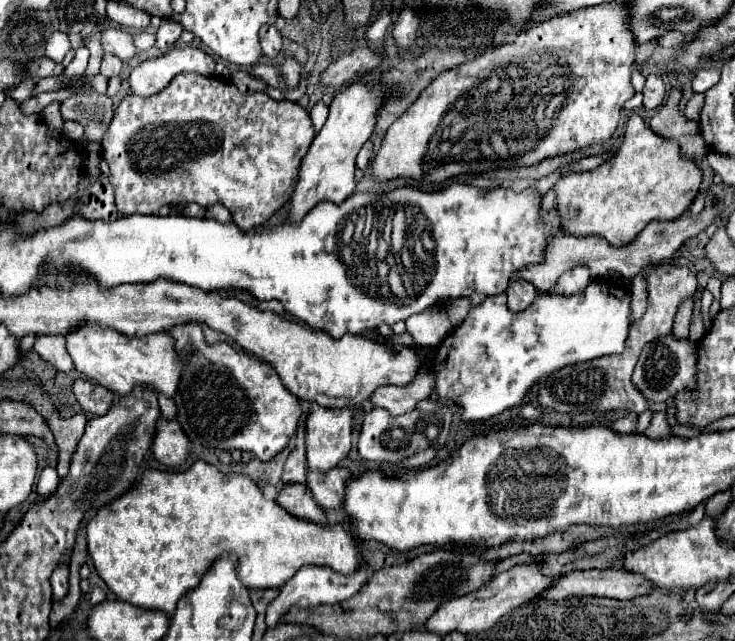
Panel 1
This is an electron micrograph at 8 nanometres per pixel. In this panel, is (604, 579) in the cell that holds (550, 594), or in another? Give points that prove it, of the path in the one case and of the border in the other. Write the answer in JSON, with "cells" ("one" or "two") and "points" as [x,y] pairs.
{"cells":"one","points":[[576,582]]}

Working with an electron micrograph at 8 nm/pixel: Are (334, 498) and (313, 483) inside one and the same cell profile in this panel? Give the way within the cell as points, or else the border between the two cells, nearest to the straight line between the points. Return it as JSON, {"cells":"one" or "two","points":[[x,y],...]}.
{"cells":"one","points":[[323,493]]}

